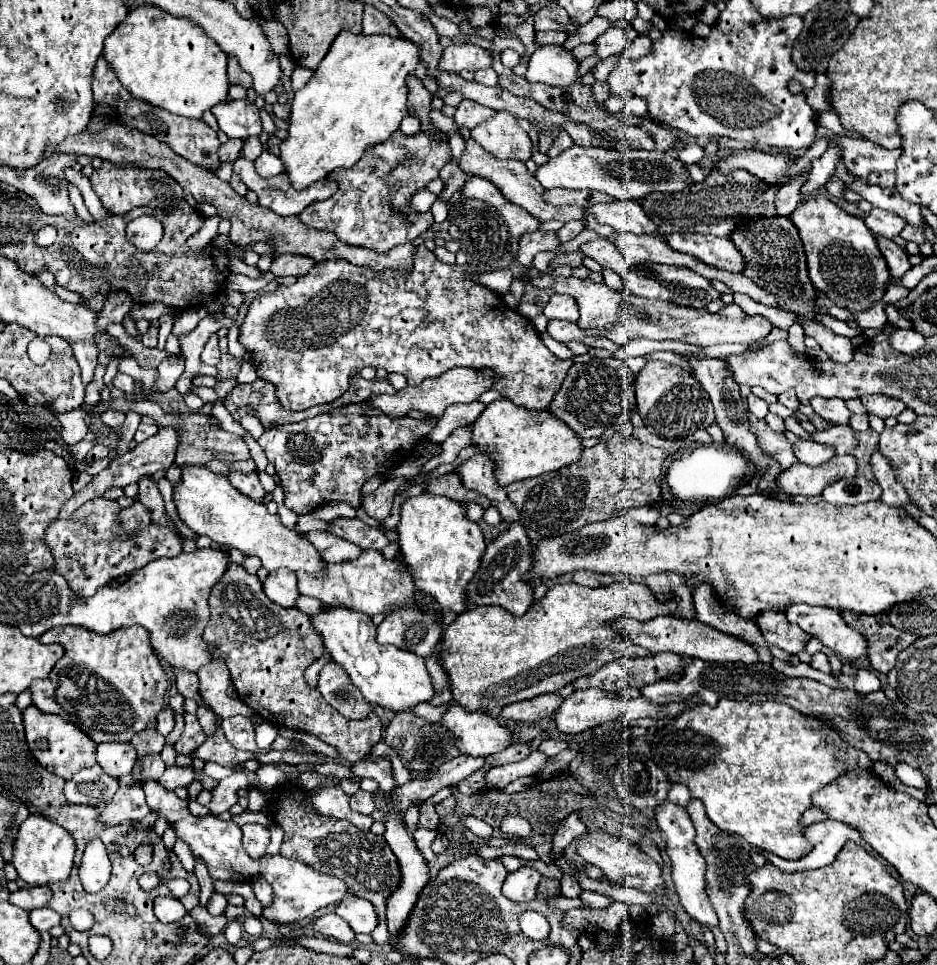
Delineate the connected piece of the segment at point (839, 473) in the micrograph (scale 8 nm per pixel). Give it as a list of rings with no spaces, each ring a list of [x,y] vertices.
[[[837,456],[815,468],[807,464],[797,464],[781,474],[777,486],[791,496],[821,496],[821,492],[843,478],[853,478],[857,474],[855,456]]]

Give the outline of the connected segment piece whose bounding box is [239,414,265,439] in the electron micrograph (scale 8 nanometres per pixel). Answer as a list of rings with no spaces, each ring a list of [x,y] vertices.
[[[249,414],[242,417],[239,423],[244,429],[249,431],[251,436],[255,439],[258,439],[265,431],[260,421],[256,417],[250,416]]]

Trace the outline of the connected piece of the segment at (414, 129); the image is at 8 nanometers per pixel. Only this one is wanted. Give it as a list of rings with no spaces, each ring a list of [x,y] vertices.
[[[407,115],[405,118],[403,118],[399,129],[407,135],[413,135],[418,132],[420,132],[421,125],[419,120],[417,118]]]

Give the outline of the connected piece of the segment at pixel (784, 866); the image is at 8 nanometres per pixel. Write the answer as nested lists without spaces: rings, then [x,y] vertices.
[[[833,820],[815,822],[815,824],[807,826],[803,830],[803,834],[813,844],[813,850],[799,860],[775,862],[773,854],[769,854],[765,850],[757,850],[757,852],[763,854],[771,866],[775,866],[783,872],[803,872],[803,870],[815,870],[815,868],[829,866],[829,862],[833,862],[833,858],[839,854],[841,846],[847,840],[853,840],[855,844],[863,842],[863,838],[861,838],[861,834],[857,834],[857,830],[853,830],[851,826],[845,826],[841,822],[833,822]]]

